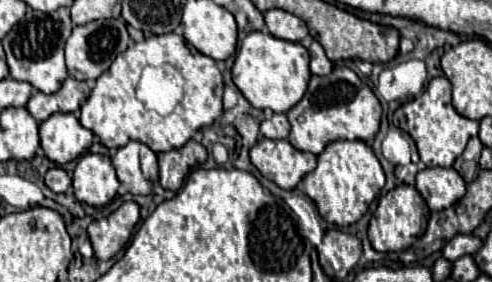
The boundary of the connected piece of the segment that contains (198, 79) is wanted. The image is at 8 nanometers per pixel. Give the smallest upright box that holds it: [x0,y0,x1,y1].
[80,34,224,152]

